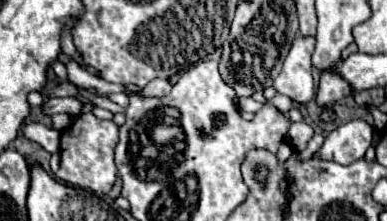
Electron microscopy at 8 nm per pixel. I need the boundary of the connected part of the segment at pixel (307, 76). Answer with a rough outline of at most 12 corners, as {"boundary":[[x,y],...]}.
{"boundary":[[314,37],[294,39],[274,89],[298,103],[316,95]]}

